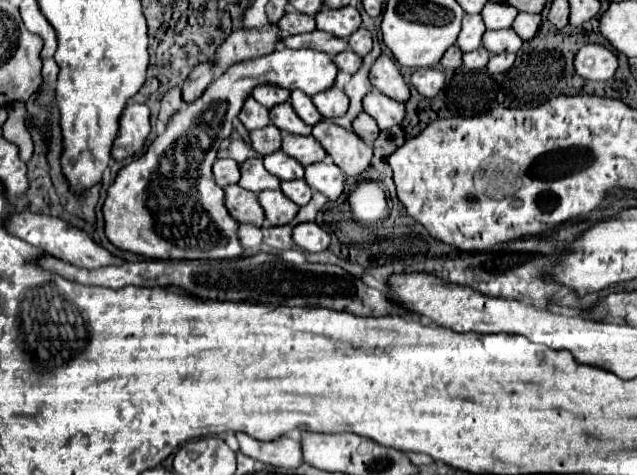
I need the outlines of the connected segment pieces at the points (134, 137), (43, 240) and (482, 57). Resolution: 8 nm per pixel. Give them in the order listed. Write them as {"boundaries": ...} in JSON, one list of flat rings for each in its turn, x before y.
{"boundaries":[[[128,105,120,117,120,131,112,147,112,157,116,161,134,157,142,151,150,133,150,111,146,105]],[[22,211,22,213,12,213,12,217,8,217,4,221,4,227,28,241,30,245,42,249,44,253,48,255,54,255,56,259,62,259,66,263,72,263,76,267,84,267,84,269,98,269,98,267,104,267,104,265,114,265,114,263,120,263,120,259,116,259,110,251,106,251,102,245,98,245,96,241,90,239,88,233,84,233,82,229,78,227,72,227,70,223,58,219,58,217,48,217,48,215,38,215,38,213,28,213,28,211]],[[480,47,480,49,476,49,476,51,464,53,462,59,464,59,464,65,466,65,468,69,484,69,486,63,490,61,490,53,488,53,484,47]]]}

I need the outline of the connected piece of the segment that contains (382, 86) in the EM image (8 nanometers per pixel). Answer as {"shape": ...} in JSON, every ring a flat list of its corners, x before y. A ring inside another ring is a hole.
{"shape":[[380,55,376,63,370,69,370,81,372,85,382,91,384,95,396,99,396,101,408,101,410,89,396,65,396,61,390,55]]}

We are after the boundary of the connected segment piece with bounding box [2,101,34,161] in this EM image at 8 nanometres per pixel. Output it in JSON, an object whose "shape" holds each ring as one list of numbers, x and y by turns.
{"shape":[[16,101,8,107,8,119,2,125,4,137,20,147,20,157,24,161,32,159,34,153,34,143,30,137,30,131,26,127,26,105,22,101]]}

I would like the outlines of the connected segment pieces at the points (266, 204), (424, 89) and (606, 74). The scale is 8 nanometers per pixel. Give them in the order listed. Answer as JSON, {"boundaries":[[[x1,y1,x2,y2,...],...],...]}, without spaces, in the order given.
{"boundaries":[[[262,191,258,195,258,201,266,213,266,219,272,225,288,225,296,213,298,213,298,205,290,199,286,199,286,195,282,195,282,191]],[[416,69,412,75,412,85,422,97,436,97,446,81,446,75,440,69]],[[584,45,574,59,576,73,588,81,608,81,618,69,618,57,604,45]]]}

